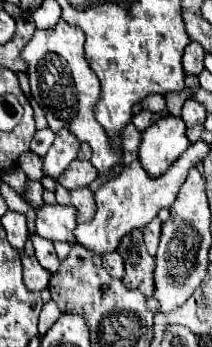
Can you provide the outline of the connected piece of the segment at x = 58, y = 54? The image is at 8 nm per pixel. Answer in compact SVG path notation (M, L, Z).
M64 20L58 22L56 28L50 30L36 30L32 40L24 46L22 60L28 64L28 78L32 88L32 98L42 106L48 126L54 134L62 128L68 128L76 134L80 142L88 142L92 148L92 164L98 168L100 176L106 176L110 168L120 162L120 156L108 148L108 134L94 118L94 106L100 100L100 84L96 74L88 68L84 60L84 32L66 24Z

